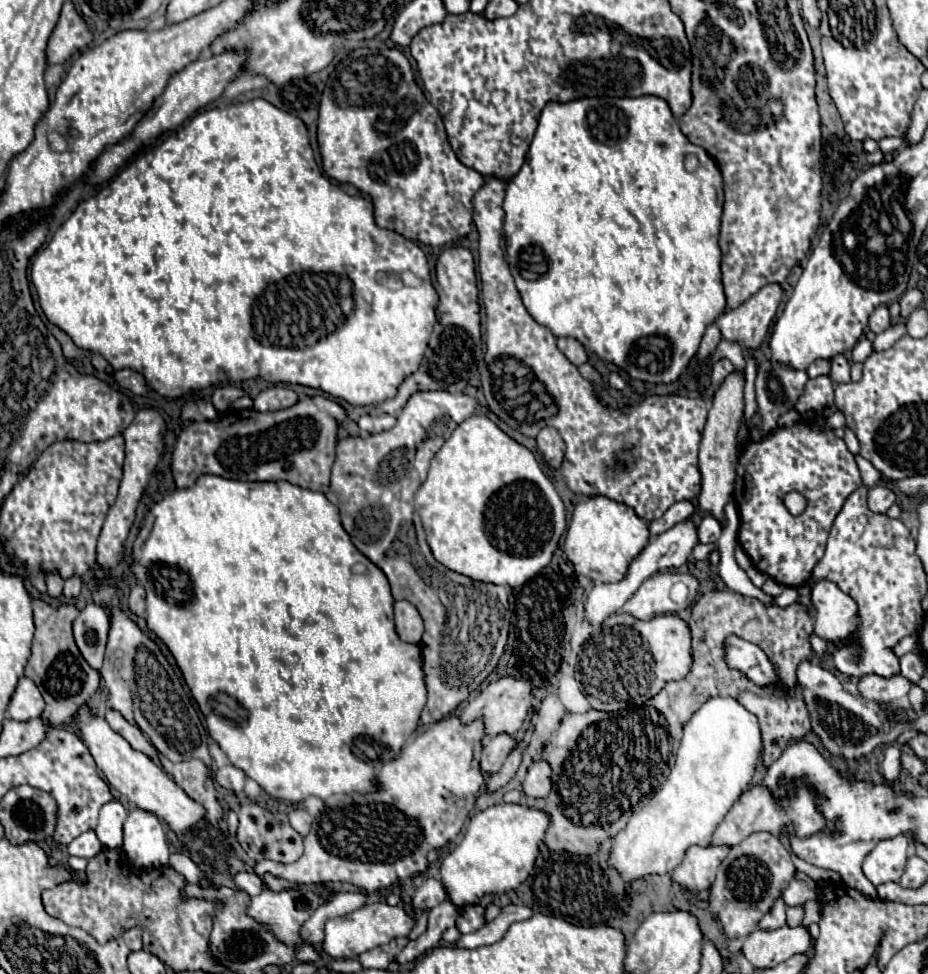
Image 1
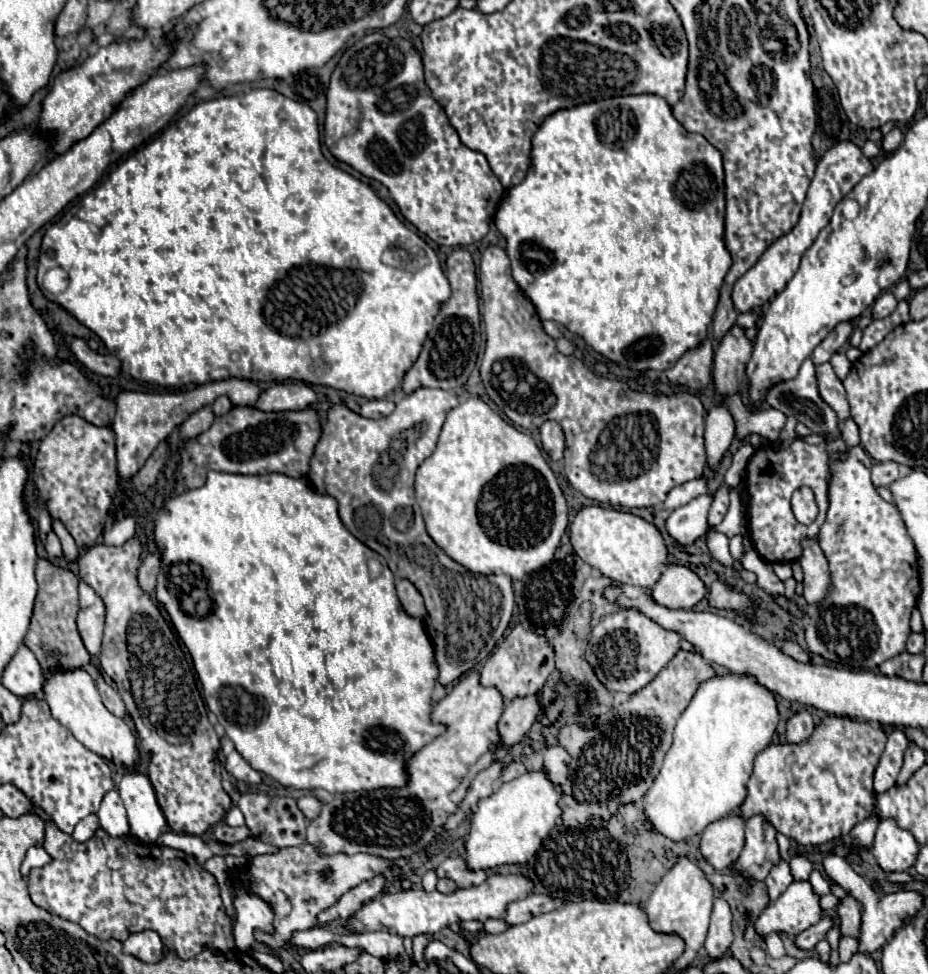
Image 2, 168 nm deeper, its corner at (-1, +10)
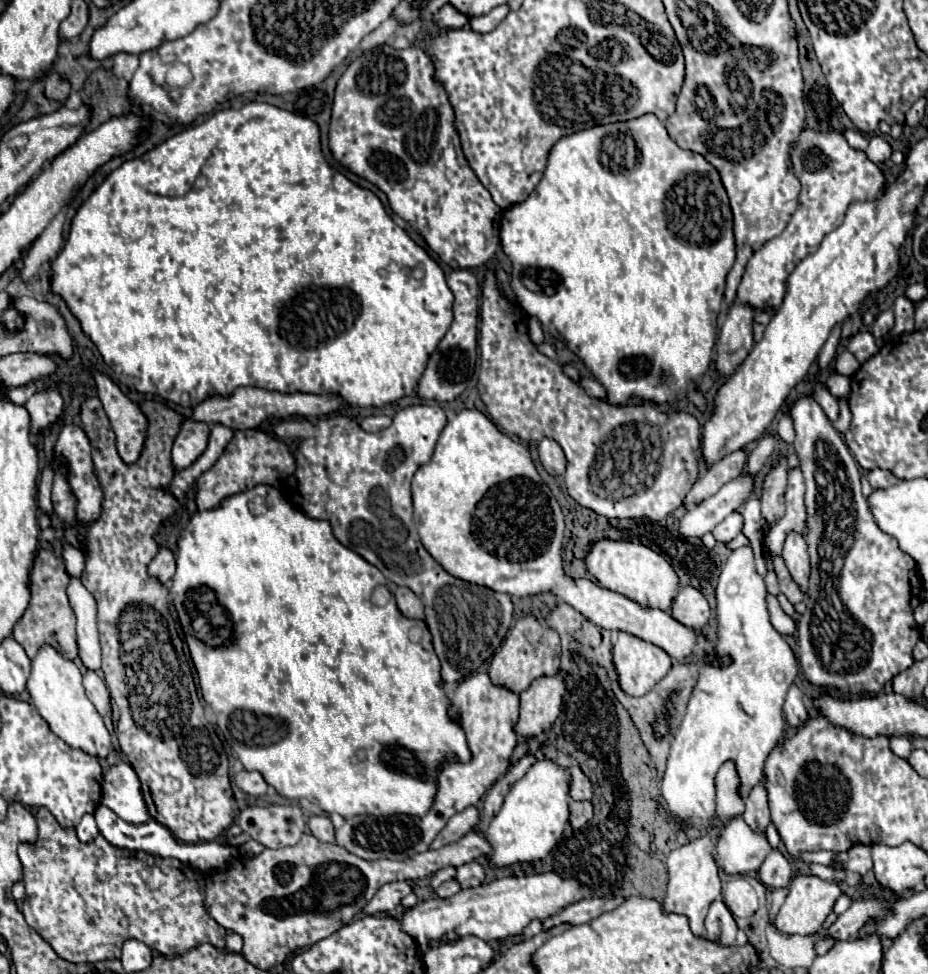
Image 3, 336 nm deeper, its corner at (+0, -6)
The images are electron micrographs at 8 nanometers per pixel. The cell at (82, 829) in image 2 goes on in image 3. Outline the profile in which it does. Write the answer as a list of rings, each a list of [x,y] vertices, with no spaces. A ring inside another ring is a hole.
[[[85,814],[75,830],[77,830],[77,836],[79,836],[81,842],[89,842],[89,840],[93,840],[99,834],[99,828],[97,828],[95,818],[91,814]]]

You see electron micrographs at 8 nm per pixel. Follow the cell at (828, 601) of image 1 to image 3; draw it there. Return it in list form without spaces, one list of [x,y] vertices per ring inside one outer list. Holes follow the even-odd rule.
[[[789,532],[783,544],[783,560],[793,580],[807,592],[809,586],[809,554],[805,548],[805,538],[797,532]]]

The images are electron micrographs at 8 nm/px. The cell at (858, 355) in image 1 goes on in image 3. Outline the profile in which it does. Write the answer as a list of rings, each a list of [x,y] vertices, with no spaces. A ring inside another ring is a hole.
[[[857,332],[853,334],[847,342],[845,348],[863,364],[865,360],[869,360],[873,354],[877,354],[879,346],[875,344],[875,338],[869,332]]]

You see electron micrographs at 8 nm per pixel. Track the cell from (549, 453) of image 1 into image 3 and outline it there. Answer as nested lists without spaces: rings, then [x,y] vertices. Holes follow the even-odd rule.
[[[543,438],[539,442],[539,458],[541,458],[541,464],[543,468],[551,474],[551,476],[559,476],[559,474],[565,474],[565,454],[561,450],[561,446],[551,440],[551,438]]]

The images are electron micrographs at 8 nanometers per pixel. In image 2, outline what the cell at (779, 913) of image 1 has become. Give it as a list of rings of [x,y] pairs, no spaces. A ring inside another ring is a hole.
[[[782,860],[778,866],[772,868],[770,876],[766,878],[766,886],[768,886],[768,896],[770,896],[770,902],[776,902],[780,898],[780,894],[792,884],[792,874],[790,874],[790,868],[788,864]]]

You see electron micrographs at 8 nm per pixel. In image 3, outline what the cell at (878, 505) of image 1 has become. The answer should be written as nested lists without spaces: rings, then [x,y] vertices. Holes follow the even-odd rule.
[[[881,468],[869,470],[867,478],[869,478],[871,488],[889,488],[889,486],[893,486],[897,482],[897,478],[889,470],[881,470]]]

